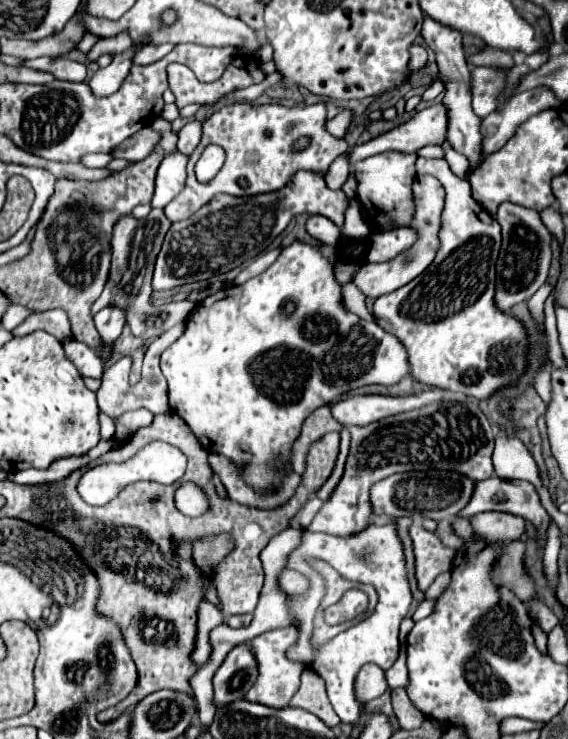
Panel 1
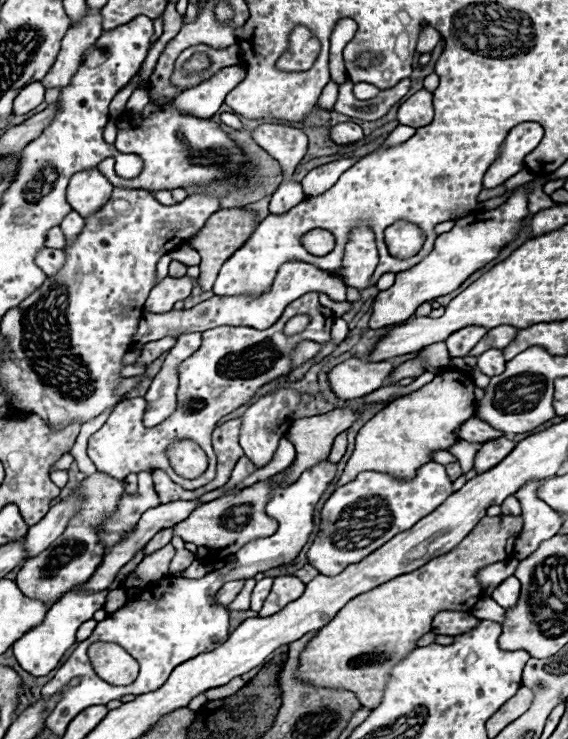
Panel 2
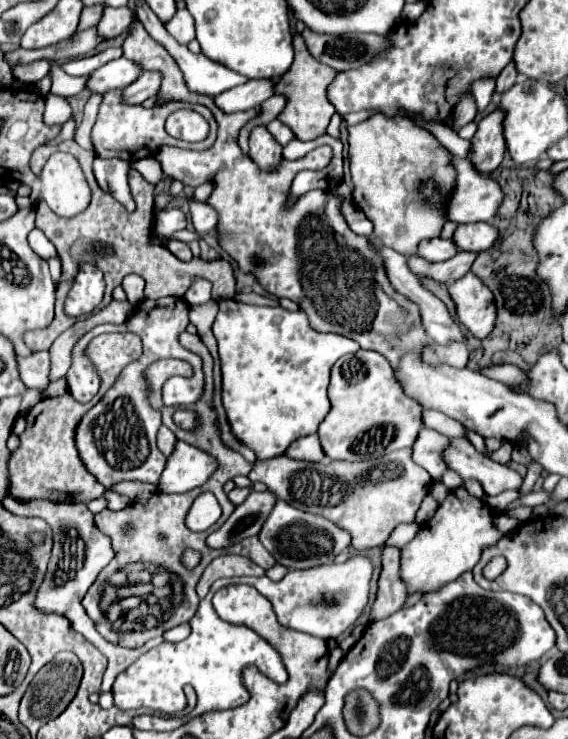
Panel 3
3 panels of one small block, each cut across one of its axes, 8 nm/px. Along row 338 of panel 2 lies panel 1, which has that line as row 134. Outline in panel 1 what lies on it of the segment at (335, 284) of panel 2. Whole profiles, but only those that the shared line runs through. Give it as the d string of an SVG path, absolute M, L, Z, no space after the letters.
M146 126L144 130L136 132L132 138L126 138L120 146L116 146L116 150L112 150L110 156L136 162L136 160L146 158L158 140L160 140L160 134L156 134L150 126Z

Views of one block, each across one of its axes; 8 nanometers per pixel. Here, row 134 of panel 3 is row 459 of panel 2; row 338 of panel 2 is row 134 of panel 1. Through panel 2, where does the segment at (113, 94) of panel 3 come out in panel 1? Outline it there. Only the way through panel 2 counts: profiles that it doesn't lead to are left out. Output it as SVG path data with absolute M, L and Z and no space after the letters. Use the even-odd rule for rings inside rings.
M228 104L210 114L204 122L202 140L198 148L192 152L188 160L188 178L186 186L180 196L176 196L166 208L166 216L172 222L186 220L194 212L198 212L204 204L212 200L212 196L224 192L232 196L254 196L262 192L274 192L290 182L290 176L294 176L298 170L312 170L312 172L324 172L328 166L348 150L348 144L342 138L334 138L326 132L326 106L314 104L314 106L278 106L278 104ZM308 136L310 146L302 152L294 152L292 144L300 138ZM208 144L218 144L226 152L224 166L220 172L206 184L198 182L194 176L194 164L200 158L202 150Z

